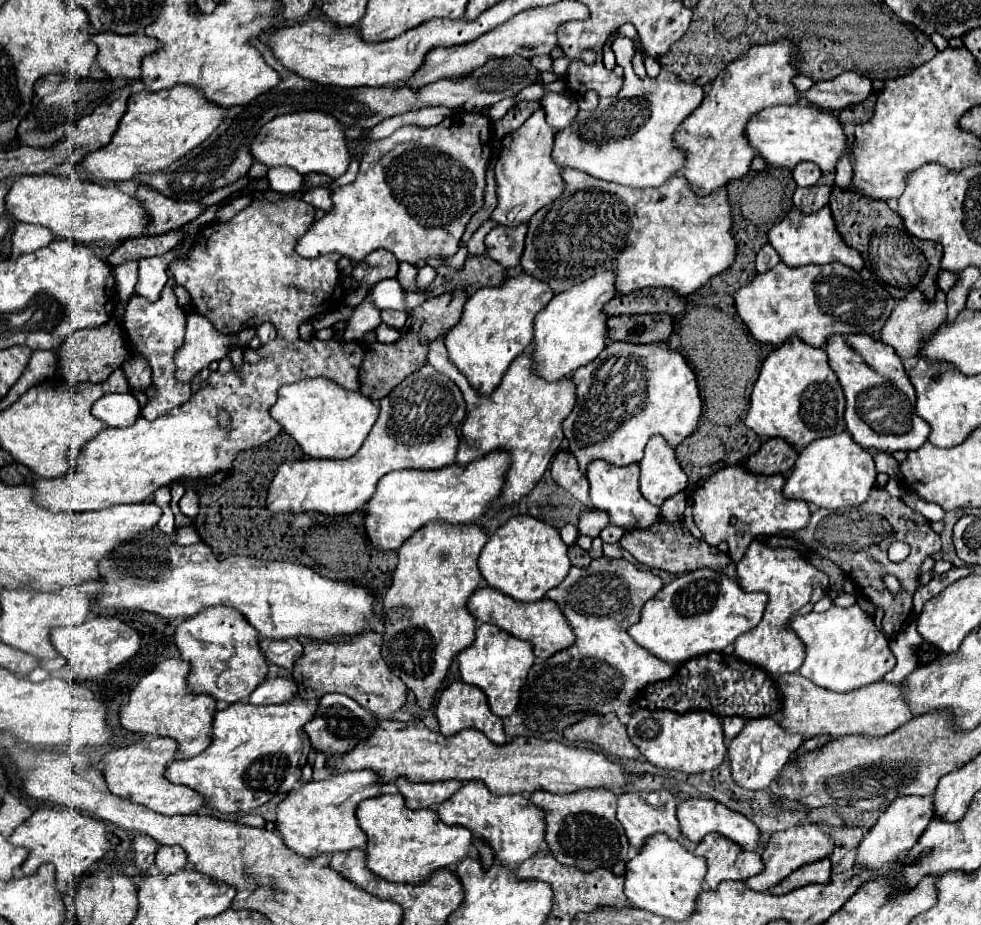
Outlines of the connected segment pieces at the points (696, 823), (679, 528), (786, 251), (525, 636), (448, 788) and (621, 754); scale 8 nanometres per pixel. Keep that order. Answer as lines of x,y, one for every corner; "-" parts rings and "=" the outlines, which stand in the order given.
688,798
688,800
680,802
676,810
678,810
678,824
680,824
682,836
688,838
694,844
698,844
708,832
716,832
716,834
722,834
724,838
736,842
744,850
756,850
758,848
758,842
760,842
758,828
746,816
726,808
724,804
720,804
716,800
710,800
710,798
=
656,522
648,530
626,532
622,536
622,540
620,540
620,546
624,550
628,550
640,564
644,564
648,568
666,570
670,574
694,572
696,568
712,568
716,572
722,572
730,564
730,556
728,554
720,552
714,546
708,546
708,542
704,542
704,540
692,538
692,534
688,534
688,530
684,530
682,522
674,522
674,524
=
824,206
822,210
804,216
802,212
798,212
796,208
792,208
786,218
772,226
772,230
768,232
768,244
778,252
780,260
790,266
790,268
798,268
798,266
806,266
806,264
830,264
830,262
842,262
844,266
850,266
852,270
862,270
864,260
860,258
860,254
848,246
844,246
840,234
836,232
834,226
834,218
832,212
828,210
828,206
=
484,586
484,588
478,588
468,598
466,606
468,606
468,612
476,620
500,626
504,632
508,632
508,634
512,634
512,636
516,636
520,640
528,640
534,646
534,654
538,658
542,658
542,660
550,658
558,650
564,650
566,646
572,646
572,642
574,642
574,634
572,634
566,618
562,616
562,612
556,606
556,602
552,602
548,598
524,604
524,602
512,600
510,596
498,592
494,588
490,588
490,586
=
398,778
396,782
398,792
404,796
408,808
436,808
444,800
448,800
454,792
462,788
462,782
448,780
448,782
408,782
406,778
=
588,716
580,720
574,726
568,726
564,730
564,738
570,742
590,742
600,746
604,752
612,754
618,760
630,760
640,758
642,754
636,750
636,746
630,742
626,734
626,726
620,724
618,718
606,722
600,716

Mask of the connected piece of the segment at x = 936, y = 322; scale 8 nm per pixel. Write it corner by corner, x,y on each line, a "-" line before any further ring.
938,288
936,298
932,302
928,302
924,298
924,294
920,294
920,290
912,290
912,294
906,294
906,298
902,298
896,304
896,310
892,310
888,322
880,330
880,340
886,342
888,346
892,346
900,358
916,356
918,350
920,350
922,340
928,334
932,334
936,330
936,326
940,326
946,320
946,302
944,302
944,298
946,298
946,294
940,288

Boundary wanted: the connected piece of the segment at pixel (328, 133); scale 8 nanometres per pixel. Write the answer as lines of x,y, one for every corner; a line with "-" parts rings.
290,112
272,118
272,122
264,124
252,140
250,154
256,162
268,168
290,166
302,176
326,174
330,178
342,176
352,160
344,140
344,128
336,118
322,112

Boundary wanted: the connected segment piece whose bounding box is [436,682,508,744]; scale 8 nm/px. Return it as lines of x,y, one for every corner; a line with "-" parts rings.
452,682
438,698
436,704
436,718
440,722
440,714
442,714
442,726
440,726
440,734
444,736
454,736
464,728
476,728
480,732
484,732
488,736
490,742
494,744
506,744
508,738
504,734
504,726
502,720
496,718
490,710
488,710
488,700
484,698
484,692
476,686
468,686
464,682

